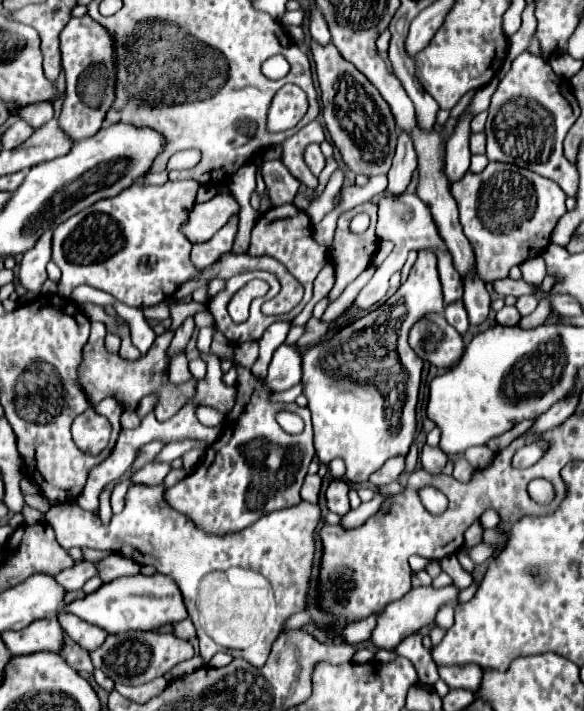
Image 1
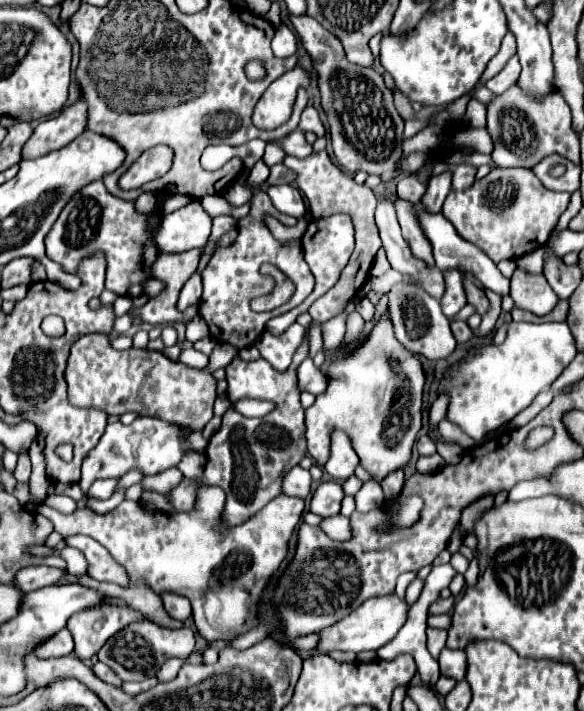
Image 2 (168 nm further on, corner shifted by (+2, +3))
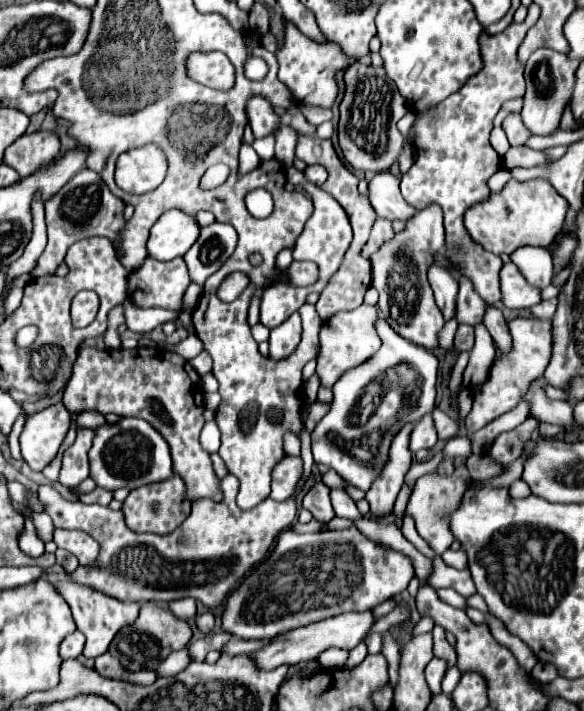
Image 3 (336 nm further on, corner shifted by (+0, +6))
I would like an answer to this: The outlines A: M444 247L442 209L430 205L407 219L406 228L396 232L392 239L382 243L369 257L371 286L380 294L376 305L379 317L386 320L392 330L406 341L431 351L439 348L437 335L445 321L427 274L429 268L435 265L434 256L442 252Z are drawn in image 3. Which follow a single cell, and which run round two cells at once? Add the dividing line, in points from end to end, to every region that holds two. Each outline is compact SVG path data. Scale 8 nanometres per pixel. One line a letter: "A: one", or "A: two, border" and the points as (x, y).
A: one

